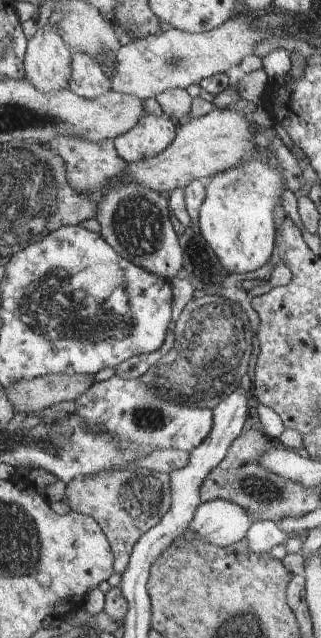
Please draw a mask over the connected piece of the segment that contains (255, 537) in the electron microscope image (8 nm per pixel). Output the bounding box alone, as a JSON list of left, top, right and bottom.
[245,519,289,553]

